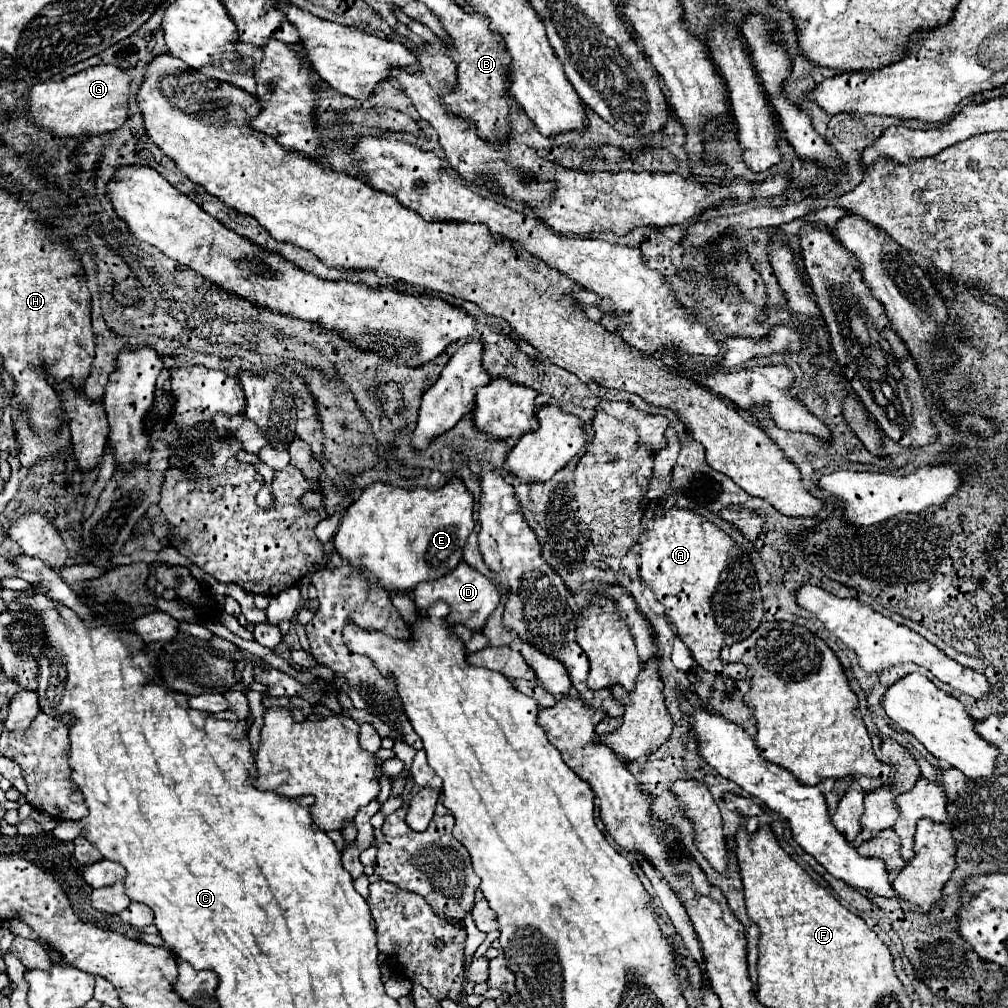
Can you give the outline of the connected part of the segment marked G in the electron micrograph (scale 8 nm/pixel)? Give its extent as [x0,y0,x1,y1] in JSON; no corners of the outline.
[27,65,131,137]

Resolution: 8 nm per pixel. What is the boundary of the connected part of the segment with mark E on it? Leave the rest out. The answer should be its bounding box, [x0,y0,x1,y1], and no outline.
[333,477,473,591]

